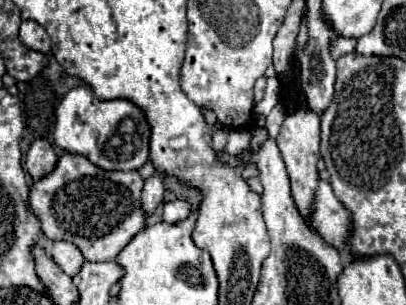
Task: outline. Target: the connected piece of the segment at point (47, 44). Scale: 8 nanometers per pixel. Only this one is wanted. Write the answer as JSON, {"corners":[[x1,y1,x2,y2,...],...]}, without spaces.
{"corners":[[23,20,21,28,19,28,19,38,21,42,25,42,25,46,47,54,51,50,51,38,45,32,45,28,33,20]]}

